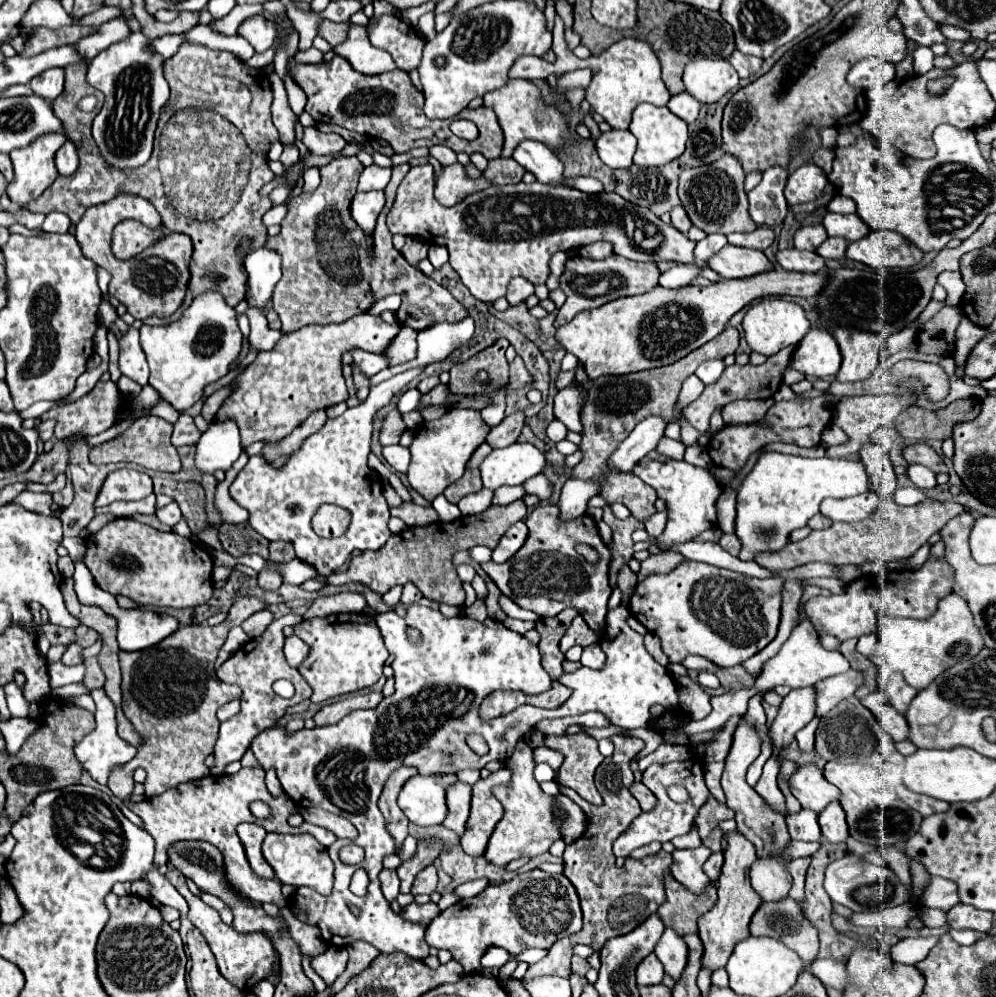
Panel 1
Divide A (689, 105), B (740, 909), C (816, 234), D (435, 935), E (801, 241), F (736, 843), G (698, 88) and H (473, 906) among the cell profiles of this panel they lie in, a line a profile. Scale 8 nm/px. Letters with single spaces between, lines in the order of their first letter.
A
B F
C E
D H
G

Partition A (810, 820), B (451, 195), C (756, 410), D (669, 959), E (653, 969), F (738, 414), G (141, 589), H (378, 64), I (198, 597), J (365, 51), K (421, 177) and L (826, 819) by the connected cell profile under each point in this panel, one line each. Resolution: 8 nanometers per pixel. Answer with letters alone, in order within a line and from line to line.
A
B
C F
D
E
G I
H J
K
L

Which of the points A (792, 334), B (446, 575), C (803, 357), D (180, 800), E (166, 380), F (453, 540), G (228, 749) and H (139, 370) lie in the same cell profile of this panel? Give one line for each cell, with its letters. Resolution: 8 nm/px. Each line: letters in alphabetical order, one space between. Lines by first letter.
A
B F
C
D
E
G
H

